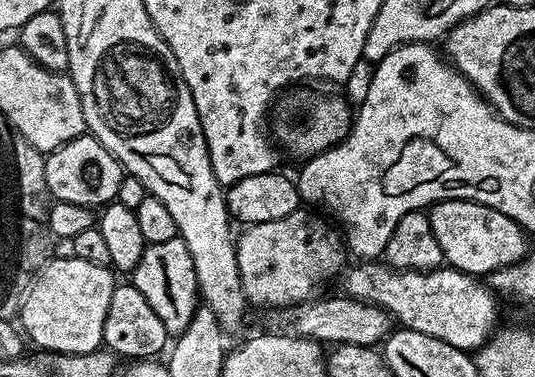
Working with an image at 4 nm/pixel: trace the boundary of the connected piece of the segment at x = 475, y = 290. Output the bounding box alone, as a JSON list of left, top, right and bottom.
[345,261,496,353]

